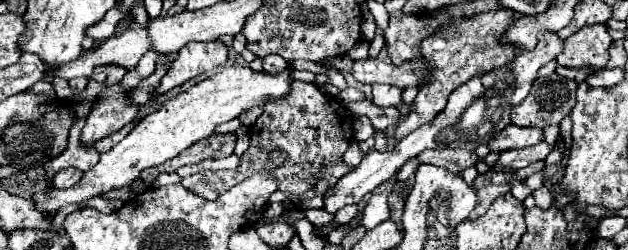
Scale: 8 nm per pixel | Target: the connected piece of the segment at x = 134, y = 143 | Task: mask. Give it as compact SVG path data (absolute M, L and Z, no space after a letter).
M239 64L223 68L211 78L205 78L193 88L189 88L187 92L179 94L177 98L165 102L161 110L145 116L119 144L115 144L109 152L101 154L99 162L91 170L87 170L85 176L73 188L67 188L67 190L47 188L33 198L35 204L39 204L41 212L57 212L59 208L67 204L85 202L93 196L101 196L103 192L111 188L129 186L135 178L139 178L141 170L159 166L165 160L175 158L179 152L183 152L191 144L199 142L201 138L211 136L219 124L241 116L249 108L265 106L267 102L287 98L291 84L293 84L291 72L293 72L291 66L287 66L283 72L277 72L277 74L269 74L265 70L255 72L249 66L239 66Z

